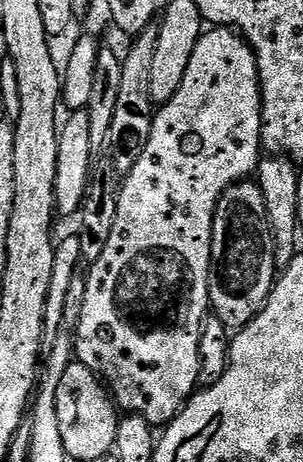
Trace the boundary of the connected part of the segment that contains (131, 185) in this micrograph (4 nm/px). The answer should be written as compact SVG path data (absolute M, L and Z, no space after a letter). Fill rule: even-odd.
M209 28L200 34L198 43L194 47L194 55L190 55L190 67L186 67L182 87L178 87L174 99L170 99L155 110L150 143L146 143L146 151L142 151L142 159L134 163L134 167L126 174L119 186L117 215L114 218L114 227L111 228L110 239L106 242L106 249L98 261L92 263L87 270L86 303L82 307L80 323L74 331L75 360L90 367L90 371L96 373L96 376L110 390L113 402L121 410L144 416L154 427L162 427L172 421L187 405L189 397L197 392L200 379L200 336L204 330L204 322L210 313L208 280L212 270L212 220L216 214L216 204L220 196L237 181L251 178L257 172L262 160L261 123L260 76L252 48L239 33L231 29Z

